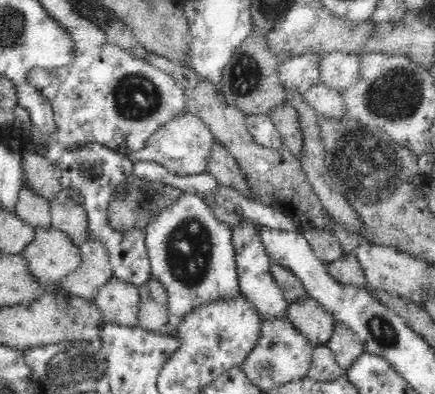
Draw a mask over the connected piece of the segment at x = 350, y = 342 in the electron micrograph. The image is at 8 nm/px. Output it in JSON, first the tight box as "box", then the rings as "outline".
{"box":[327,321,365,370],"outline":[[[340,321],[335,322],[327,345],[331,348],[340,367],[344,370],[347,370],[356,360],[356,357],[360,356],[360,353],[365,350],[363,341],[356,336],[354,331]]]}

